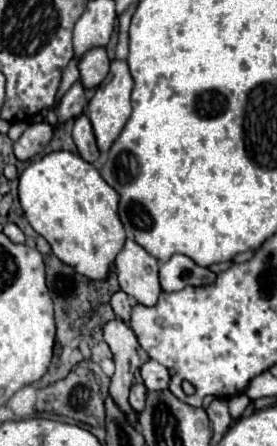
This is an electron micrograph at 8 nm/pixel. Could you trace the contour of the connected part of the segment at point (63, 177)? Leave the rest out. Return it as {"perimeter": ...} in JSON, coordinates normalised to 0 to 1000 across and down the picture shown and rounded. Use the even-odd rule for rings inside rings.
{"perimeter":[[[188,341],[116,363],[72,390],[65,439],[108,507],[173,538],[202,578],[310,623],[390,623],[404,578],[448,552],[448,507],[426,484],[433,439],[390,417],[354,381],[260,341]]]}

